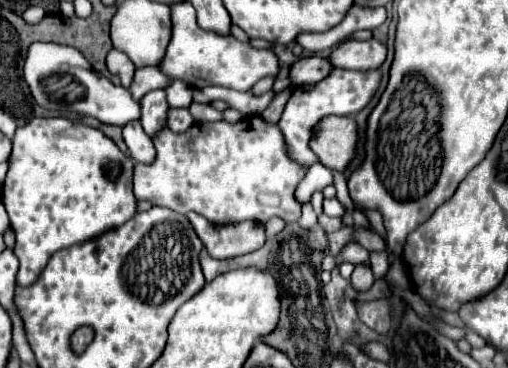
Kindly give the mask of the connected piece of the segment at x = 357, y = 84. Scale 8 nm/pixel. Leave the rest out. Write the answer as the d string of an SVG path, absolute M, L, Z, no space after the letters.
M333 65L333 71L325 81L319 81L315 85L301 85L293 91L283 117L279 121L279 129L285 137L285 145L287 145L287 153L289 157L303 165L303 167L311 167L313 163L317 163L317 155L311 151L309 141L317 129L317 125L321 123L323 117L327 115L355 115L361 109L365 109L369 105L369 101L373 99L373 95L377 93L381 81L380 69L371 69L369 71L352 71L343 70Z

